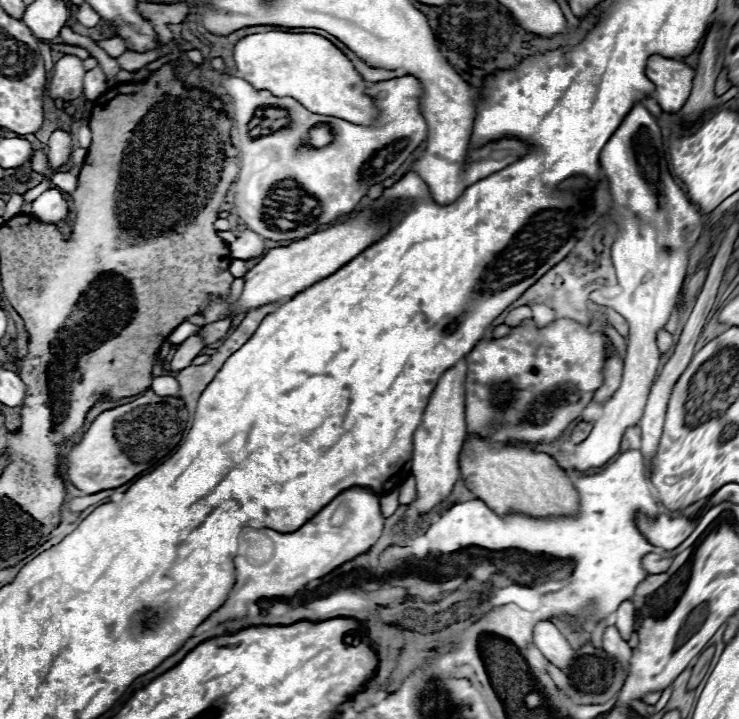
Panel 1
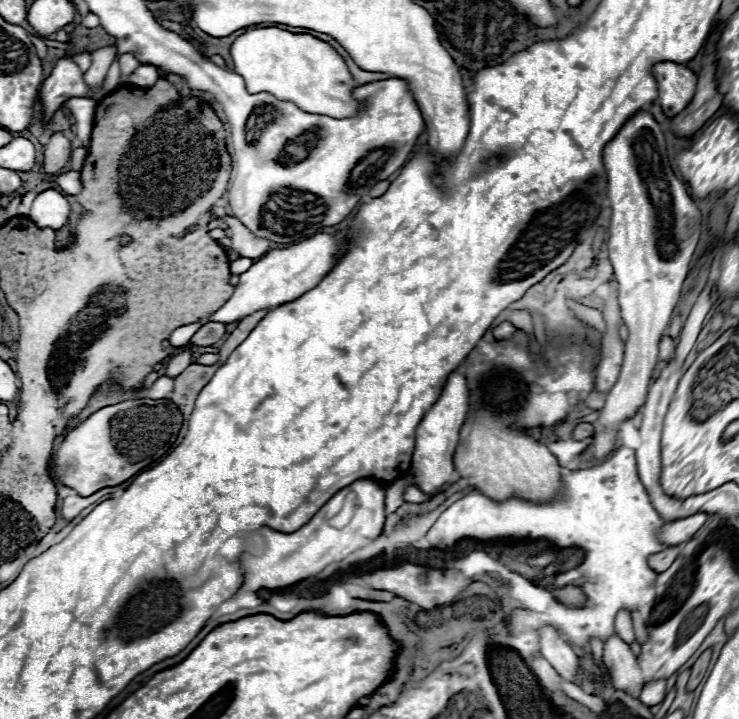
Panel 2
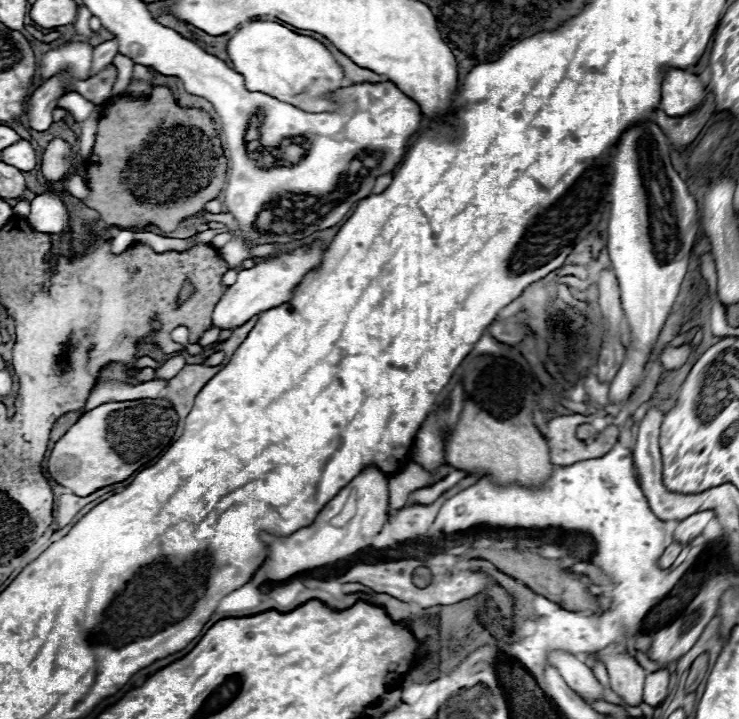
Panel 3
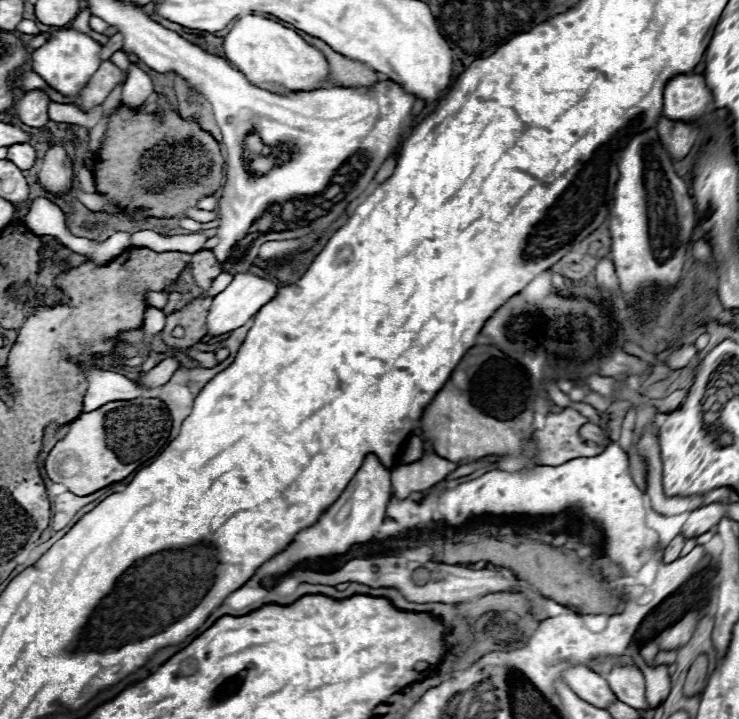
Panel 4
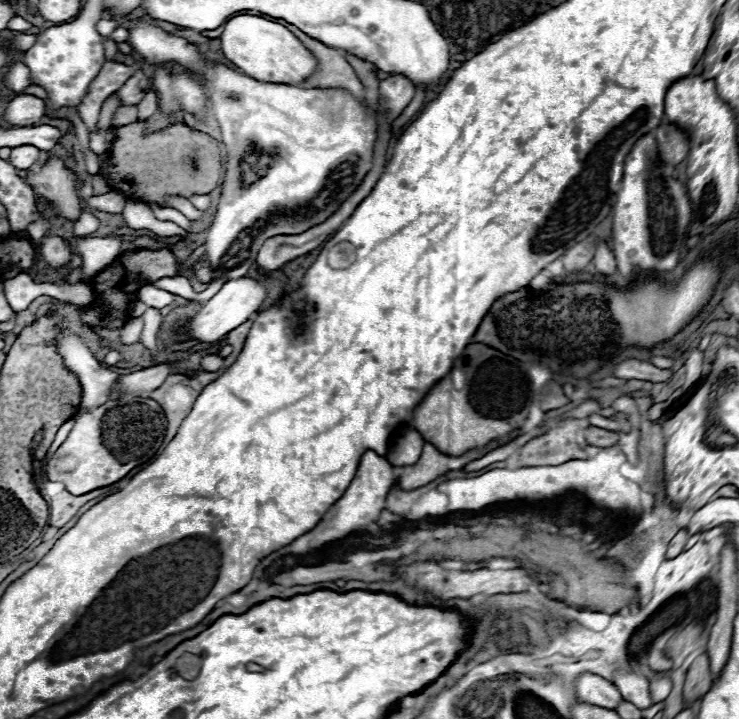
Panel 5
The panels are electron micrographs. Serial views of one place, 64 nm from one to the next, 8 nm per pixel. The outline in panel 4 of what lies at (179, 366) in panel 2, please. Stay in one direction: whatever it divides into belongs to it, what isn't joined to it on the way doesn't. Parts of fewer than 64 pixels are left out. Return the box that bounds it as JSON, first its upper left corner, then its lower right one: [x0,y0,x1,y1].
[134,358,180,388]

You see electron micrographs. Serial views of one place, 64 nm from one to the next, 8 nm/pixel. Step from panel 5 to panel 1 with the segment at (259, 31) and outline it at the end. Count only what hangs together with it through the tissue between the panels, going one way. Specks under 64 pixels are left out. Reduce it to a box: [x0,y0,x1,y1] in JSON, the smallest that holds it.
[234,30,376,124]

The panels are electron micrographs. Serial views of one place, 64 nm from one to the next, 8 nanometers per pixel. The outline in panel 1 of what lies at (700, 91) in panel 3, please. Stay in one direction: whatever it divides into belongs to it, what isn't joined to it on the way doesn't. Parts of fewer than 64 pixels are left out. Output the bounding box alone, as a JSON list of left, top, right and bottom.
[646,56,694,112]

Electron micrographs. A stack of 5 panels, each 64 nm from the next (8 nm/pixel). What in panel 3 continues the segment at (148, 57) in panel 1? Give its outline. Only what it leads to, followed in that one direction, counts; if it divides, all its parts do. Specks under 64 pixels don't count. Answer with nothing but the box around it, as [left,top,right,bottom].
[112,54,134,98]

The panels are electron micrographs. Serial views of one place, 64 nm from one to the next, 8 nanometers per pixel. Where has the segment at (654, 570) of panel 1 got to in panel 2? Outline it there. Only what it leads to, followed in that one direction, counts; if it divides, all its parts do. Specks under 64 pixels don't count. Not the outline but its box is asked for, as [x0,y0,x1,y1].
[648,546,680,572]

